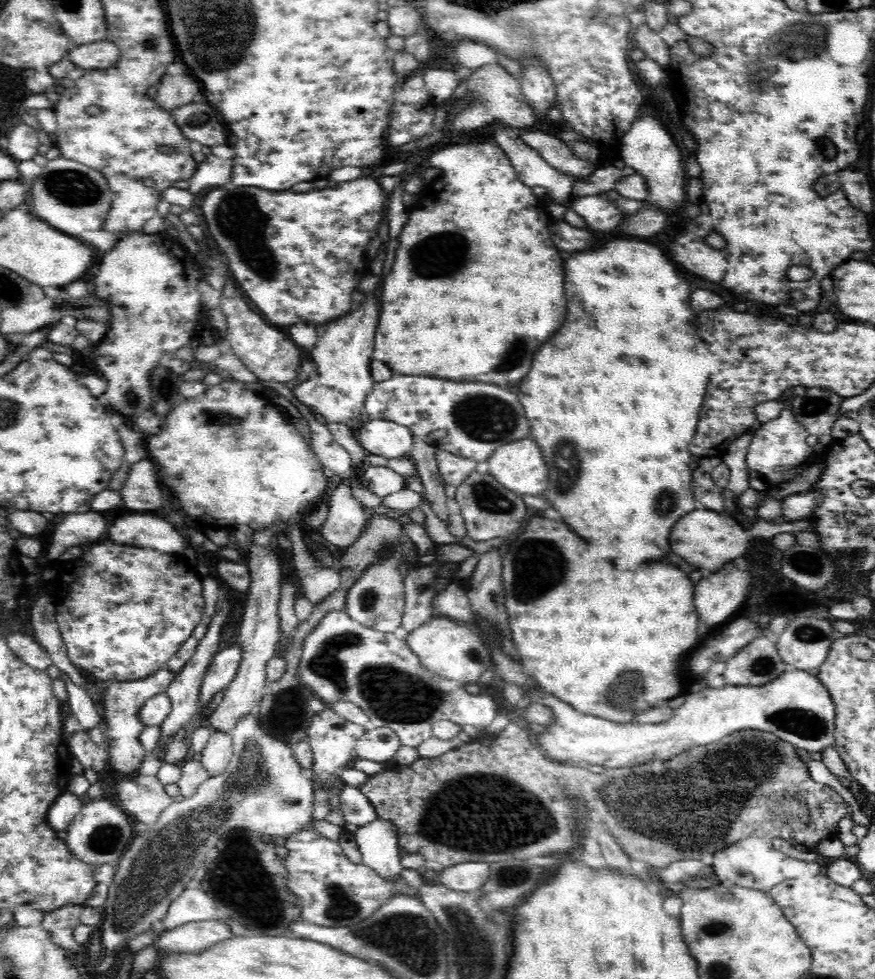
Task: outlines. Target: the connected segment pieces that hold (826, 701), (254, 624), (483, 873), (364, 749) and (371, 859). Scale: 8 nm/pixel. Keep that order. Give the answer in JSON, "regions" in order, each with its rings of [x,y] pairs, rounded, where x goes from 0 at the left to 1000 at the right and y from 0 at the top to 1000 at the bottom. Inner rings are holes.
{"regions":[[[[902,682],[889,693],[865,702],[829,700],[784,705],[781,719],[770,731],[752,740],[706,740],[682,731],[663,729],[653,719],[632,710],[623,711],[615,702],[600,709],[610,718],[625,721],[633,730],[625,747],[610,753],[626,775],[633,778],[671,778],[691,784],[722,783],[763,776],[793,762],[817,759],[848,746],[871,746],[921,768],[939,768],[953,762],[955,720],[946,703],[930,685]],[[642,746],[642,754],[635,750]]],[[[311,554],[305,558],[295,558],[289,557],[283,562],[283,582],[286,583],[287,597],[286,603],[282,607],[282,615],[279,621],[278,632],[274,638],[274,648],[271,651],[273,659],[278,664],[277,674],[267,692],[267,695],[261,699],[256,706],[256,714],[251,717],[251,720],[246,723],[240,732],[239,737],[240,742],[243,742],[243,747],[258,747],[263,748],[270,742],[270,739],[281,729],[288,725],[293,725],[295,718],[303,711],[305,706],[305,695],[304,695],[304,678],[309,672],[318,670],[317,660],[321,656],[320,648],[320,630],[319,630],[319,615],[321,610],[321,592],[323,591],[322,587],[322,578],[320,578],[320,568],[317,565],[315,554]]],[[[549,879],[519,883],[501,890],[501,893],[507,905],[522,911],[549,910],[549,907],[560,899],[558,882]]],[[[425,743],[408,756],[406,769],[410,774],[438,779],[449,775],[459,761],[450,746]]],[[[432,835],[421,842],[409,844],[403,863],[410,867],[413,878],[443,900],[457,896],[459,867],[455,860],[455,847],[446,839]]]]}

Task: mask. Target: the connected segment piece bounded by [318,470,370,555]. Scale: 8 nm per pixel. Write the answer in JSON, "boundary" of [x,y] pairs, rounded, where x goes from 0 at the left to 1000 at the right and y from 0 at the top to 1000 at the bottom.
{"boundary":[[[401,480],[399,483],[399,486],[392,488],[386,497],[376,504],[375,527],[363,539],[363,543],[375,554],[376,559],[389,567],[407,554],[407,550],[421,537],[423,529],[422,522],[411,518],[402,506]]]}

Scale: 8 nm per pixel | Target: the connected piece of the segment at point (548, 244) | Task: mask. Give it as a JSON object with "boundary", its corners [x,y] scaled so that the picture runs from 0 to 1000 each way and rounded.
{"boundary":[[[560,145],[519,147],[505,155],[498,155],[491,161],[494,172],[505,174],[505,182],[489,188],[482,196],[479,196],[478,210],[466,219],[469,227],[462,230],[456,239],[456,251],[448,276],[438,287],[438,297],[434,305],[434,323],[429,337],[427,365],[434,366],[451,381],[457,383],[475,382],[475,384],[498,384],[507,388],[546,388],[546,390],[565,390],[565,392],[581,395],[594,390],[608,372],[608,362],[624,351],[631,341],[642,333],[647,325],[647,306],[645,306],[645,266],[640,264],[640,257],[631,249],[629,233],[626,233],[626,219],[622,215],[621,206],[610,199],[609,191],[601,190],[592,184],[590,175],[578,159],[578,156],[569,149]]]}

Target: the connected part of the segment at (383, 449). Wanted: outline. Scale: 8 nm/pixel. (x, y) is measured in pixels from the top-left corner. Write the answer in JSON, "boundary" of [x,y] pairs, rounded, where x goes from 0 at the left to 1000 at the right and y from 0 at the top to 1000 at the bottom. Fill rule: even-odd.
{"boundary":[[[424,428],[406,442],[409,453],[421,465],[432,465],[445,470],[466,467],[474,454],[469,437],[438,428]]]}

